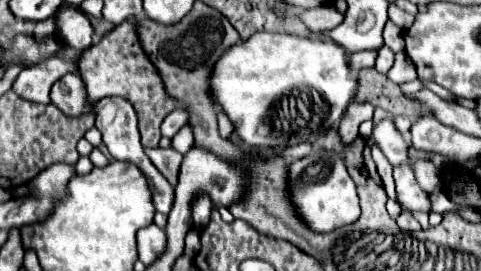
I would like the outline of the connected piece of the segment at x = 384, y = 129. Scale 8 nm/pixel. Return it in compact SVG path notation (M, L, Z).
M382 119L382 121L374 123L370 139L380 147L380 151L386 155L386 159L392 165L400 165L406 161L406 147L408 145L402 139L402 135L396 131L396 127L390 119Z

